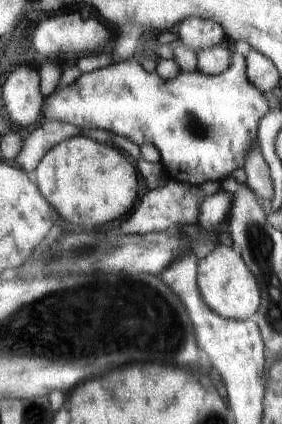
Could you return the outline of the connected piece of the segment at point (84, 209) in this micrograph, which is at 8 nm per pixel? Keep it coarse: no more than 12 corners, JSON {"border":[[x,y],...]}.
{"border":[[79,135],[37,164],[41,196],[66,222],[124,218],[134,166]]}

